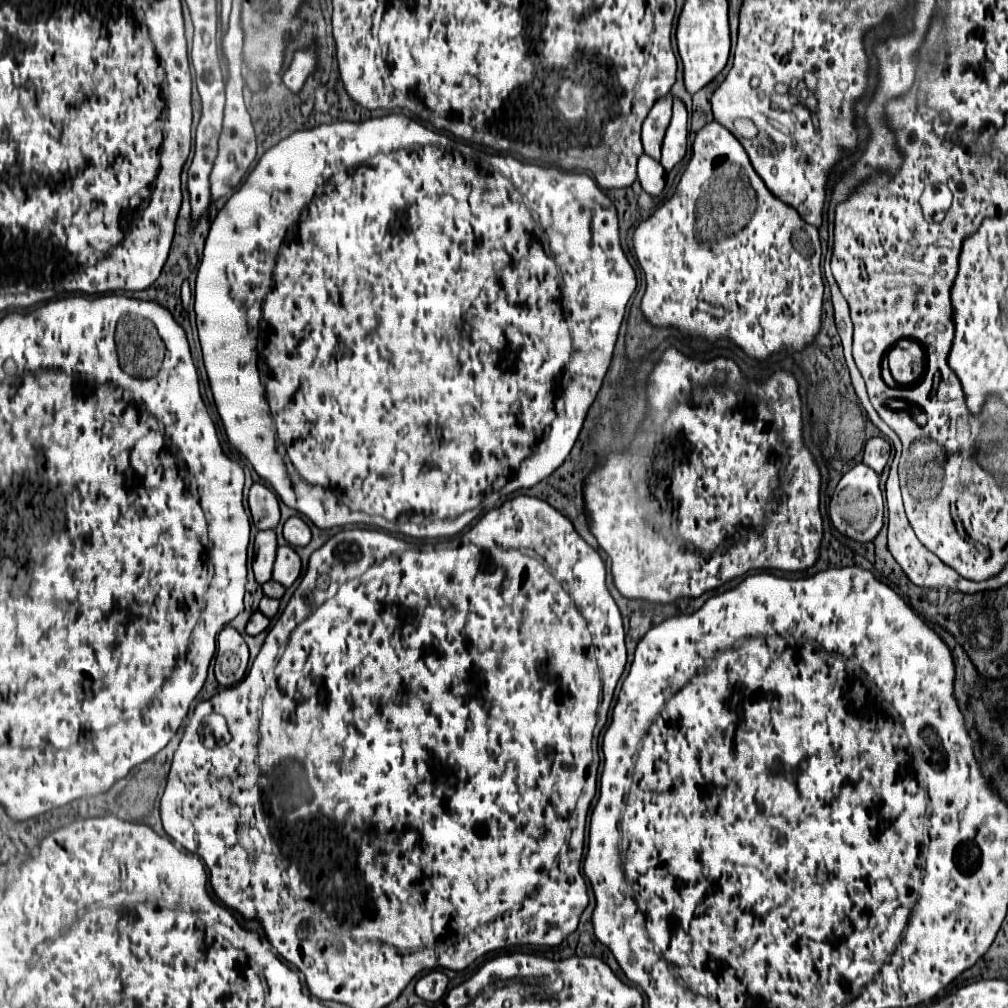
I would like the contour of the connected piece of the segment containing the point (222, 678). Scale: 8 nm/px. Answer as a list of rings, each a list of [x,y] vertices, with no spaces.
[[[227,626],[217,638],[217,656],[215,656],[215,676],[221,686],[233,686],[245,676],[249,662],[249,650],[243,636]]]

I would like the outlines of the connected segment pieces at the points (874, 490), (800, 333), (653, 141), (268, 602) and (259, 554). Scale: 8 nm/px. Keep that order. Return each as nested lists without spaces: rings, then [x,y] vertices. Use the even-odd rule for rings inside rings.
[[[863,462],[857,464],[837,484],[835,504],[831,508],[835,508],[831,510],[831,522],[839,532],[859,542],[873,540],[883,526],[883,496],[879,490],[879,476],[871,472],[871,468],[867,468]]]
[[[709,122],[697,132],[693,142],[693,156],[681,176],[675,194],[649,220],[639,224],[633,242],[637,260],[647,278],[647,290],[641,300],[641,310],[651,324],[677,326],[683,338],[694,340],[698,337],[712,344],[721,338],[731,338],[749,356],[761,360],[775,350],[791,346],[797,346],[797,350],[801,350],[805,344],[813,342],[819,330],[824,295],[822,267],[819,266],[822,259],[819,232],[811,224],[803,222],[791,206],[775,200],[775,196],[767,190],[763,180],[753,170],[739,140],[717,122]],[[739,168],[743,168],[743,176],[751,180],[751,184],[743,184],[743,192],[735,190]],[[701,300],[723,306],[727,310],[725,316],[713,318],[711,314],[701,312],[697,308]]]
[[[671,94],[655,102],[655,106],[651,108],[649,116],[643,122],[643,132],[641,132],[643,148],[645,148],[645,154],[651,156],[653,160],[659,160],[661,156],[661,142],[671,120],[671,102],[673,102]]]
[[[263,596],[261,604],[259,604],[259,610],[261,610],[265,616],[273,618],[273,616],[277,614],[277,610],[279,610],[279,600],[271,600],[269,596]]]
[[[263,530],[255,536],[255,560],[253,560],[253,572],[255,580],[259,584],[271,580],[273,564],[277,554],[277,534],[275,530]]]

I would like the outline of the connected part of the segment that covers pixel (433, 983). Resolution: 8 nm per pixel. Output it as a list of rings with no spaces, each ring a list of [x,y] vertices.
[[[435,970],[435,972],[429,972],[417,980],[415,992],[419,998],[423,998],[427,1002],[437,1002],[445,996],[447,984],[449,984],[449,978],[445,976],[445,973]]]

